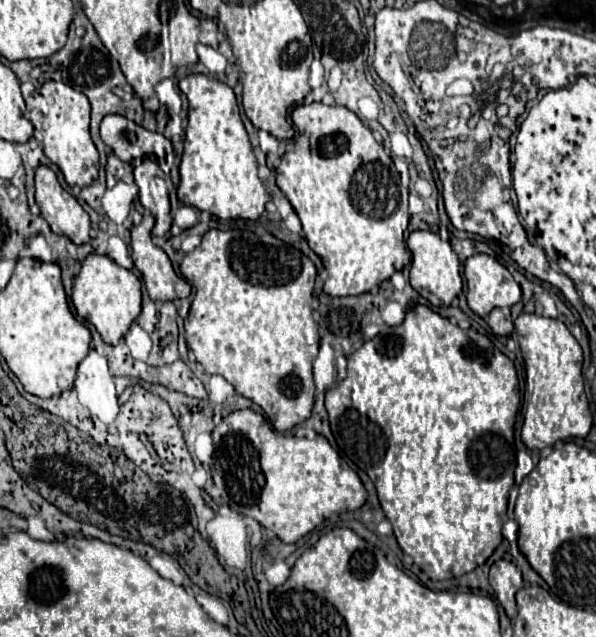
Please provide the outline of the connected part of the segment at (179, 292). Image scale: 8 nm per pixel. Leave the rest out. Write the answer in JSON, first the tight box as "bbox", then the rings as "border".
{"bbox":[131,210,191,302],"border":[[[145,210],[141,224],[131,230],[131,258],[135,268],[141,272],[151,300],[167,302],[186,298],[191,293],[191,286],[175,274],[167,254],[151,242],[153,224],[155,218]]]}

